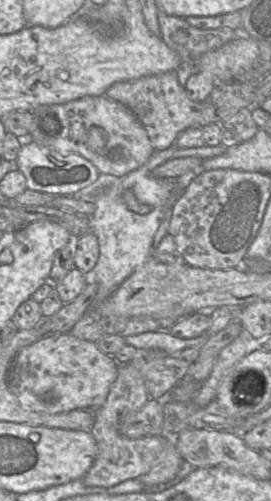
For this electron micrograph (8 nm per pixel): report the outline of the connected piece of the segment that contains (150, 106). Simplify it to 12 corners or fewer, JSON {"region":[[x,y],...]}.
{"region":[[175,70],[116,82],[104,95],[132,110],[155,151],[199,126],[203,103]]}

